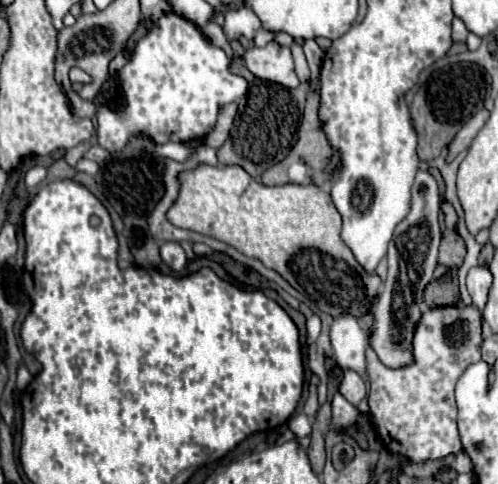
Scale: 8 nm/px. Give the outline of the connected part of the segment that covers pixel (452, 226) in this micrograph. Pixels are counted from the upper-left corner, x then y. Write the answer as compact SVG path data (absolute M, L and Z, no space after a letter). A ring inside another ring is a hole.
M442 201L440 209L444 211L444 235L442 235L442 243L440 243L440 257L438 263L446 265L448 269L460 269L464 255L466 255L466 245L464 239L460 237L460 233L456 231L458 225L458 215L452 207L452 203Z

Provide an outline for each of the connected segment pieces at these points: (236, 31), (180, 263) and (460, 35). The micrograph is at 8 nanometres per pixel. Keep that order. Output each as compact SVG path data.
M242 5L238 11L228 11L226 13L224 33L226 33L228 43L238 41L242 35L246 39L254 39L254 35L256 35L258 29L260 29L258 17L246 5Z
M164 243L160 247L160 255L162 255L162 261L172 269L172 271L182 271L186 267L186 255L184 255L184 249L178 245L178 243Z
M456 17L454 23L452 23L452 39L454 39L456 43L464 43L466 37L468 37L468 29L466 29L466 25L462 23L462 19Z

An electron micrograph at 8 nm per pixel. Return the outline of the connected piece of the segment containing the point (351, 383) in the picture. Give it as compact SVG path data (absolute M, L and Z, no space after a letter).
M344 371L340 381L340 393L354 405L366 397L366 383L356 371Z

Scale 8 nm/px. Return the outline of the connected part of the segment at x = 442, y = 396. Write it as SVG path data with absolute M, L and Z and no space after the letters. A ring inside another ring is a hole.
M436 307L422 315L416 335L414 335L414 363L402 369L388 369L378 359L372 349L366 349L367 371L370 379L370 415L372 425L384 447L390 453L402 455L408 463L422 463L428 459L442 459L450 453L458 453L462 449L460 435L456 427L456 401L454 401L454 387L464 369L476 361L480 361L480 345L482 345L482 313L476 307ZM456 323L466 325L464 341L450 341L446 327L454 327Z

